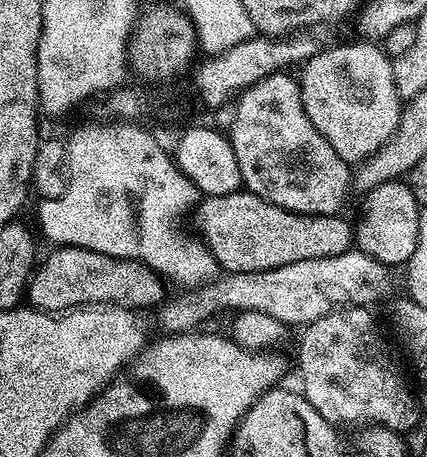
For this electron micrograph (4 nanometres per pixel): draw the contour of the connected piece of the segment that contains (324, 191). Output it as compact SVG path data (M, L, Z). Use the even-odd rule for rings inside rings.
M285 71L274 72L237 97L234 108L234 121L228 127L230 145L236 150L236 162L240 165L240 178L245 191L256 194L276 206L289 212L299 212L305 216L328 214L337 216L346 204L346 195L352 192L352 168L332 146L328 146L328 138L312 126L308 114L304 110L304 102L300 94L297 79Z

